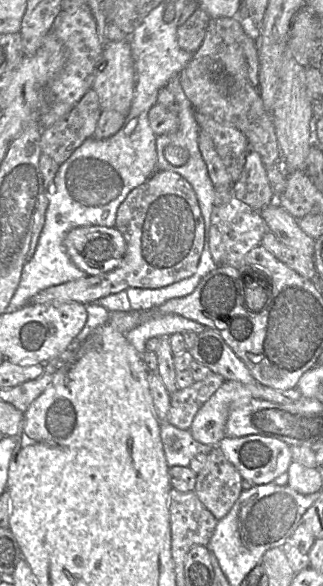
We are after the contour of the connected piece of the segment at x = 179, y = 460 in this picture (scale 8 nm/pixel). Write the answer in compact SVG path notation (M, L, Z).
M168 421L160 422L160 435L168 467L188 467L191 459L199 453L209 454L213 447L196 441L190 430L182 430L171 425Z

